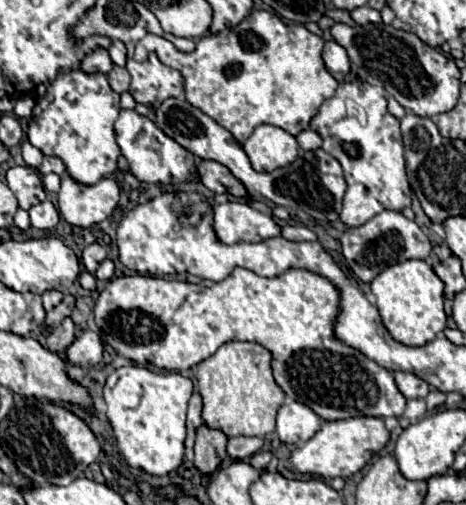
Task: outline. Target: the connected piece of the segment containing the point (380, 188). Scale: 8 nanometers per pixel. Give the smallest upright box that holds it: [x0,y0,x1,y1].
[310,80,412,226]

